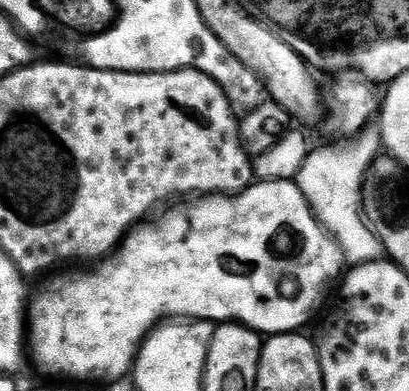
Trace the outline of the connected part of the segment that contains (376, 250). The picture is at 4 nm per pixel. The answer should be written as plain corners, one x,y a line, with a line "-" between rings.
377,127
366,128
362,136
348,144
349,147
343,147
341,145
344,144
341,143
333,145
325,145
322,149
314,148
309,152
299,175
295,178
297,186
309,200
309,206
318,221
340,241
342,251
353,265
382,260
386,250
380,232
373,230
372,233
364,215
361,214
361,192
365,189
365,176
368,175
377,152
380,154
383,149
381,130

